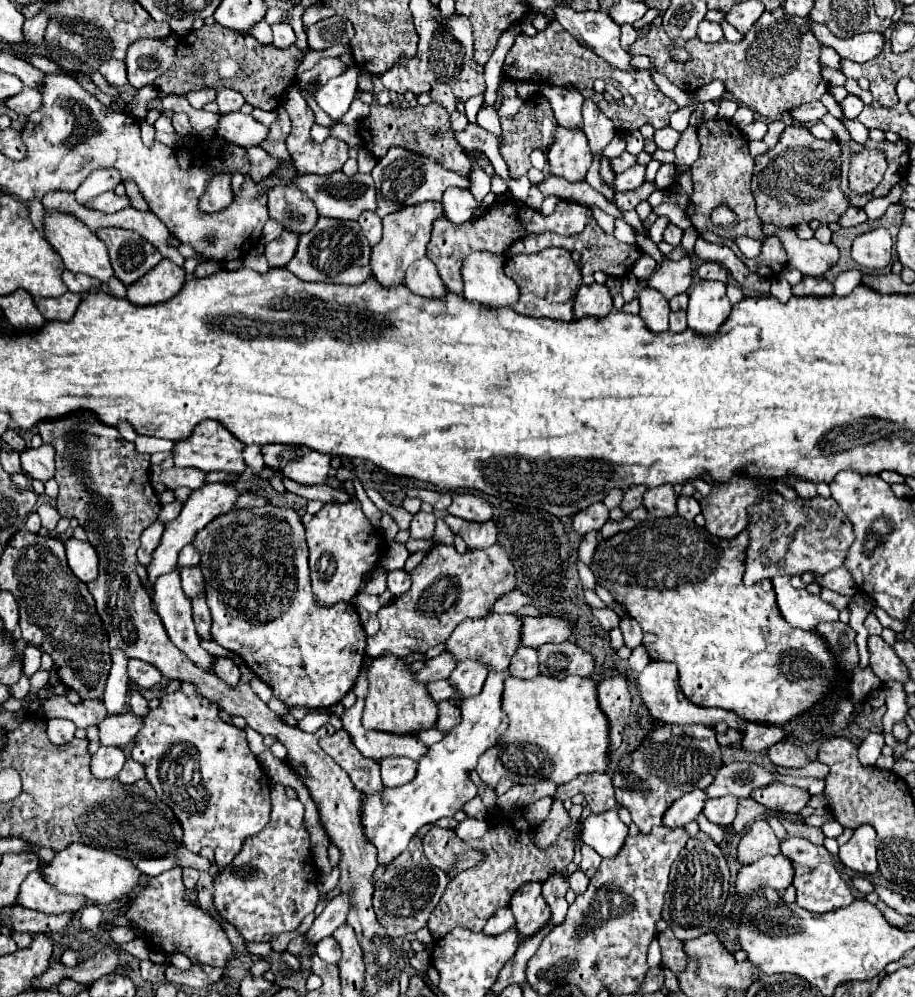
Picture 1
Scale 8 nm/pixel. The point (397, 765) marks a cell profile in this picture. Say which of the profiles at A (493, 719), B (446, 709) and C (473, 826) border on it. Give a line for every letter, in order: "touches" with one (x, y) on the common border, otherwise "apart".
A: touches (409, 781)
B: apart
C: apart

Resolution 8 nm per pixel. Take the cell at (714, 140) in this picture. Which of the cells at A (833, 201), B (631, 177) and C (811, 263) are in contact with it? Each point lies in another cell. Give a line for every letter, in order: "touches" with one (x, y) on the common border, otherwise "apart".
A: touches (753, 193)
B: apart
C: touches (763, 230)

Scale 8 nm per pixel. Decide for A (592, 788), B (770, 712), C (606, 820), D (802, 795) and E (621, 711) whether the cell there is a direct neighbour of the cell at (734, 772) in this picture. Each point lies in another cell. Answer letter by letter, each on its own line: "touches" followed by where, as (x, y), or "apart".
A: apart
B: apart
C: apart
D: touches (762, 787)
E: apart

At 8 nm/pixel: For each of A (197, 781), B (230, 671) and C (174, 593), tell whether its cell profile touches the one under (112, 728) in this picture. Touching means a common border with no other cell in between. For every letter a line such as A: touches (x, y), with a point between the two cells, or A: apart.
A: touches (140, 728)
B: apart
C: apart

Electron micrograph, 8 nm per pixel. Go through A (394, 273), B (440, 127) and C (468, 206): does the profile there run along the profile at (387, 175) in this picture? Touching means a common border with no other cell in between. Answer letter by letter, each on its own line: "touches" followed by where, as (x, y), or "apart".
A: touches (411, 205)
B: touches (424, 156)
C: touches (452, 186)

